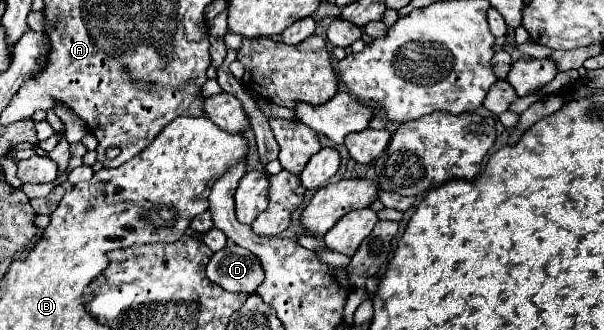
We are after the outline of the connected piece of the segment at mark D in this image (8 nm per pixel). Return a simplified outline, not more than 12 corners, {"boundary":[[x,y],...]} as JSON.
{"boundary":[[225,246],[207,278],[227,292],[253,294],[265,274],[245,248]]}

